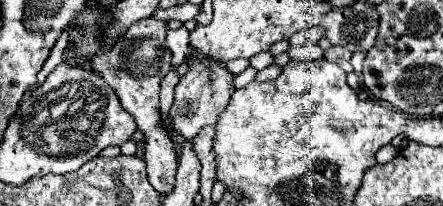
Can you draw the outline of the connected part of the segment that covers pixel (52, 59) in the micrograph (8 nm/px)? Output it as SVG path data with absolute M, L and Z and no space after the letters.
M61 34L61 38L57 40L57 46L53 46L53 50L51 50L51 54L49 54L49 58L47 58L47 62L45 62L45 66L43 66L43 70L37 74L39 76L39 82L37 82L37 86L47 78L47 74L61 62L61 58L63 58L63 50L67 48L65 46L67 44L67 36L65 34Z

